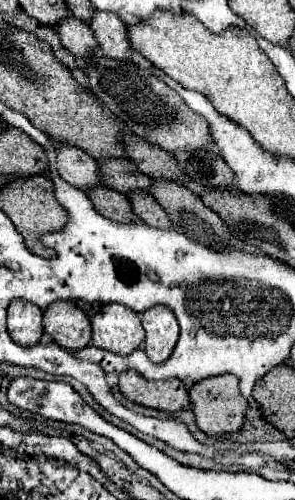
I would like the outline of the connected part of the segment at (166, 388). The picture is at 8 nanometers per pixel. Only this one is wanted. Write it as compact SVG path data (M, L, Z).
M127 369L119 375L121 393L139 405L163 409L163 411L179 411L189 407L189 395L179 379L163 379L149 381L141 373Z

